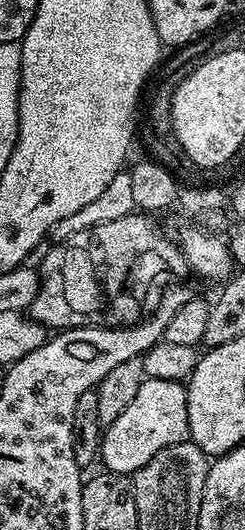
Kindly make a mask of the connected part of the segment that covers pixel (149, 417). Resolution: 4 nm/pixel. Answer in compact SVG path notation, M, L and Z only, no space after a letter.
M147 378L141 390L137 390L133 402L125 406L123 413L117 414L113 423L102 429L98 459L101 464L103 460L102 467L106 471L131 476L141 470L141 466L145 466L153 454L165 450L165 446L180 444L190 435L186 387L178 380Z

